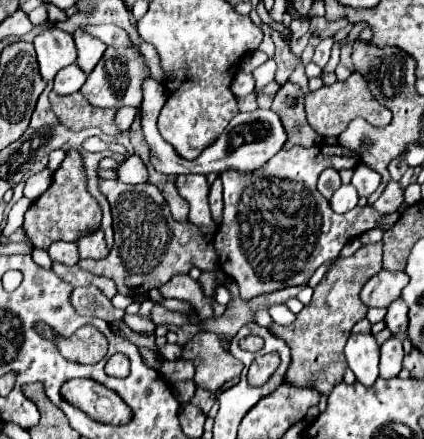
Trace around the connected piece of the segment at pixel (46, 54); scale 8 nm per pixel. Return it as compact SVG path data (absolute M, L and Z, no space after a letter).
M51 27L41 31L35 41L35 51L37 51L37 61L39 61L39 71L45 81L51 81L59 69L75 63L77 51L73 43L73 35Z

